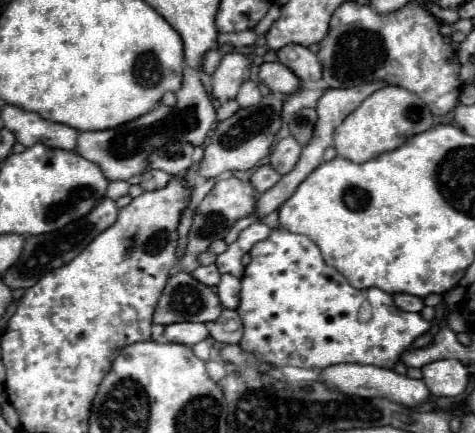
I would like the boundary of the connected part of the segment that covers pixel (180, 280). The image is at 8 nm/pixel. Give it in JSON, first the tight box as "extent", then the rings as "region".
{"extent":[153,272,223,324],"region":[[[177,272],[167,280],[153,314],[155,324],[211,322],[219,318],[223,306],[219,296],[187,272]]]}

